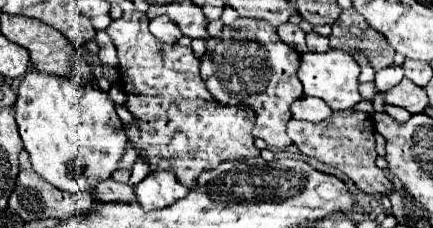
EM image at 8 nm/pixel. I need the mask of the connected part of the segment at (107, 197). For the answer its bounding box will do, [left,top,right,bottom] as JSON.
[95,180,135,202]

